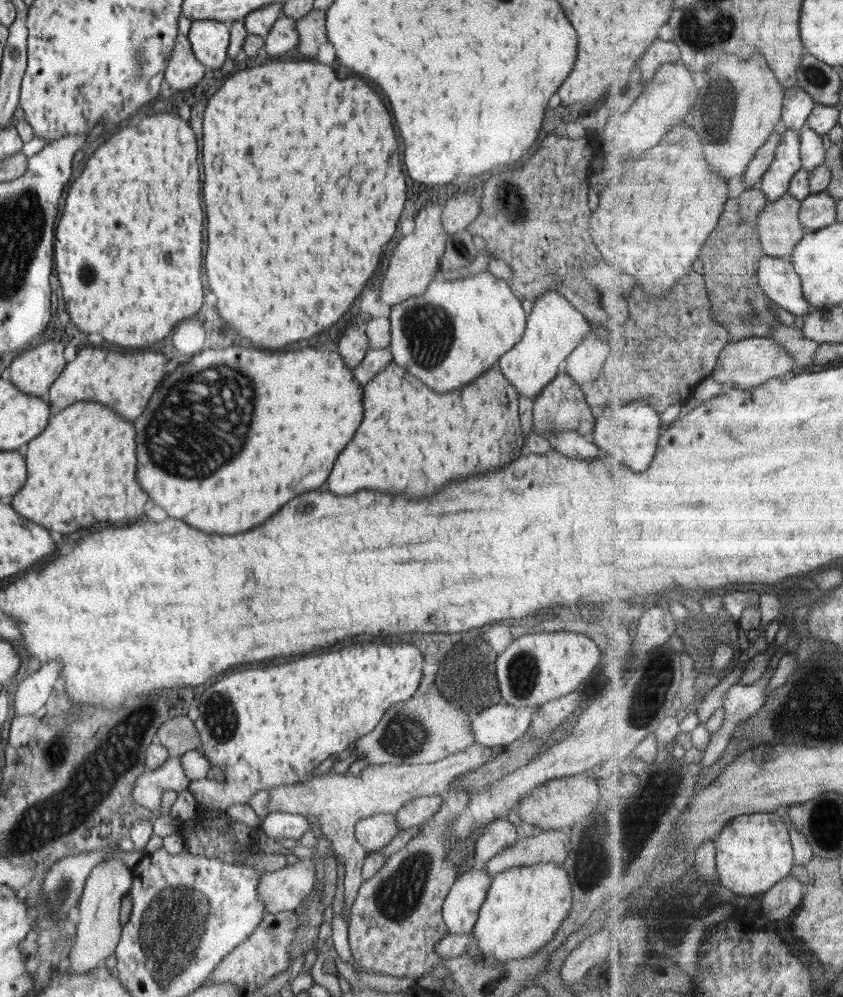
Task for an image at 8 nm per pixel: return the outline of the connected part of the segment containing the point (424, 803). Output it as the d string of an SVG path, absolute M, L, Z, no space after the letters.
M439 793L432 796L416 797L416 799L404 804L395 814L395 821L399 828L404 831L407 828L423 824L429 818L432 818L441 807L444 795Z

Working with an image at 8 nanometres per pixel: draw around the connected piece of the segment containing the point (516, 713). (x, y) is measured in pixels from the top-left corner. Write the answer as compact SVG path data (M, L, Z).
M505 702L483 709L470 721L475 742L485 747L502 749L525 740L530 718L538 706L514 706Z

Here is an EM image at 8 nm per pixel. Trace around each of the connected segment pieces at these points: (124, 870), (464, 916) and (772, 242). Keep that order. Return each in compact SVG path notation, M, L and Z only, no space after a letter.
M120 858L103 860L91 870L74 914L77 937L69 953L68 971L76 974L88 972L103 964L115 952L123 927L119 917L122 900L131 890L131 869Z
M474 867L454 881L441 912L448 934L464 934L473 930L491 879L484 869Z
M791 192L778 201L771 201L760 214L760 234L768 255L791 258L796 247L810 231L801 218L803 200Z

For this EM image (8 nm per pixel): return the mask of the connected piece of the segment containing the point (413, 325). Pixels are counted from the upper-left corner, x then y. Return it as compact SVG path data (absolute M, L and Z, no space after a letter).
M488 270L478 274L464 272L452 280L434 278L422 294L394 303L391 311L391 345L388 349L394 362L436 392L460 388L482 372L495 368L500 357L520 342L527 321L520 299L512 293L508 283Z

